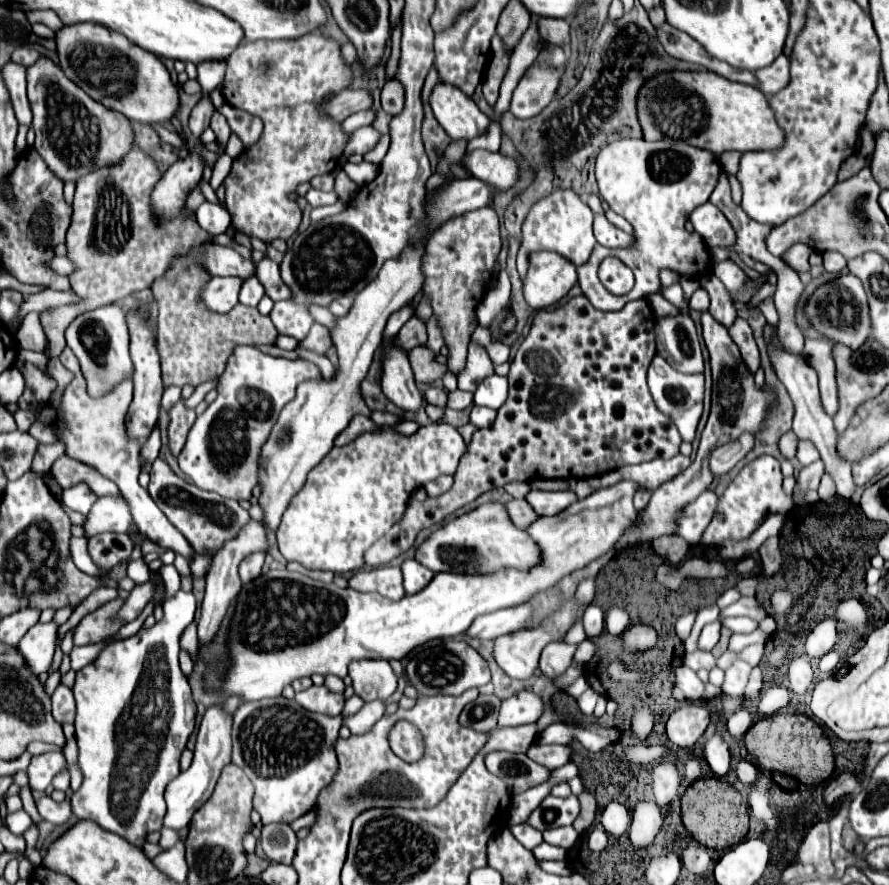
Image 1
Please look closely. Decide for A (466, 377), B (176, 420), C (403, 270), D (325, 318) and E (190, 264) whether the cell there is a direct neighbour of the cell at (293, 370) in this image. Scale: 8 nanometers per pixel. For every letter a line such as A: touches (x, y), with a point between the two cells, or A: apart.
A: apart
B: touches (186, 437)
C: touches (276, 423)
D: apart
E: touches (232, 353)

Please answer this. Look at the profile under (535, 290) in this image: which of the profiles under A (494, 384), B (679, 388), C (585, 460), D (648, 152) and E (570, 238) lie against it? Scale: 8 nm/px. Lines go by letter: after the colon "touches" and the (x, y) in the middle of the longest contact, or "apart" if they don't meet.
A: apart
B: apart
C: touches (551, 306)
D: touches (576, 274)
E: touches (554, 252)

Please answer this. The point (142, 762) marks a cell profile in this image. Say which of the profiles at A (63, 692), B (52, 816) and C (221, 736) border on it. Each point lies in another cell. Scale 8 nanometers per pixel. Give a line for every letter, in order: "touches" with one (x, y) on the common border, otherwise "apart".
A: touches (75, 705)
B: touches (72, 808)
C: touches (165, 800)

